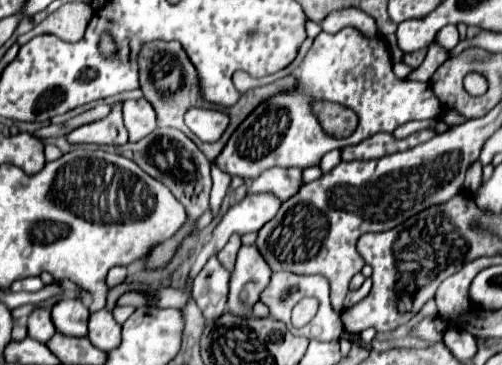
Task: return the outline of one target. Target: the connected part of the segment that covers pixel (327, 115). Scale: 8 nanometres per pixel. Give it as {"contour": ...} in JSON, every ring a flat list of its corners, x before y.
{"contour":[[312,103,314,115,332,137,348,137,356,129,356,115,352,109,338,103]]}

